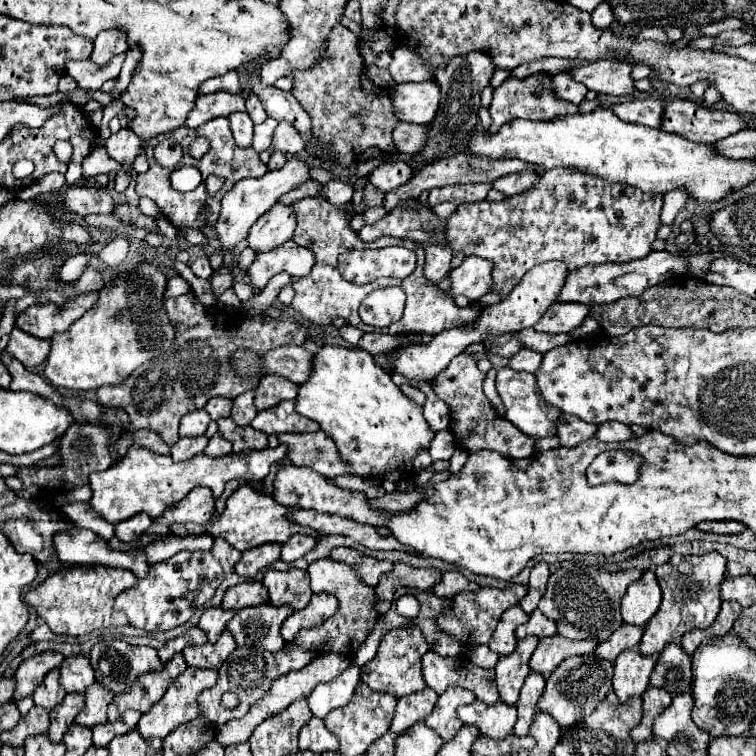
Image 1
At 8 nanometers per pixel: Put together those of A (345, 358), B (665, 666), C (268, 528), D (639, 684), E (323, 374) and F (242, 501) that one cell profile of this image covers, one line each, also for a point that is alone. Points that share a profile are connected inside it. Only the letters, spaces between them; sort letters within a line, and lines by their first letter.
A E
B
C F
D

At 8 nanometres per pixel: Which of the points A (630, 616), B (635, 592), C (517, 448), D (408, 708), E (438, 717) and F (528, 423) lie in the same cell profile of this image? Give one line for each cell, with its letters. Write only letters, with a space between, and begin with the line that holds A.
A B
C
D
E
F

